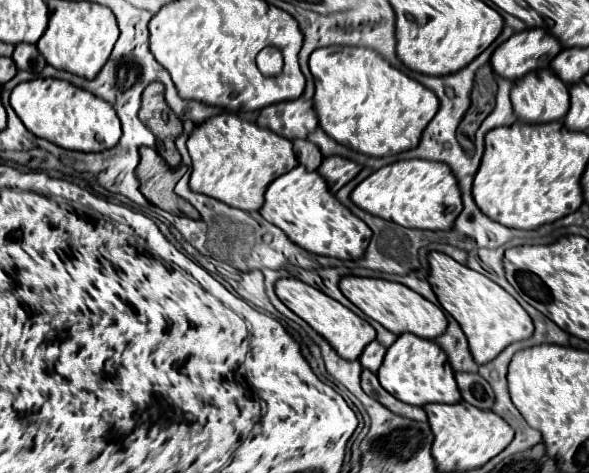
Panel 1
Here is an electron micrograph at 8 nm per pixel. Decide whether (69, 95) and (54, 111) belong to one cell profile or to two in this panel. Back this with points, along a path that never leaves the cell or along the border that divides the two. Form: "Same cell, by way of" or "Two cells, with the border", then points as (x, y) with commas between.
Same cell, by way of (62, 103)

